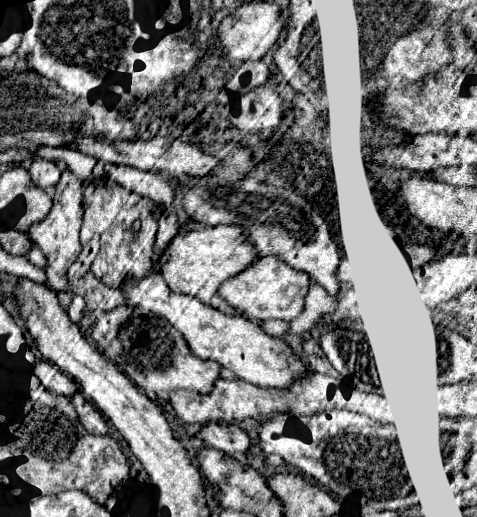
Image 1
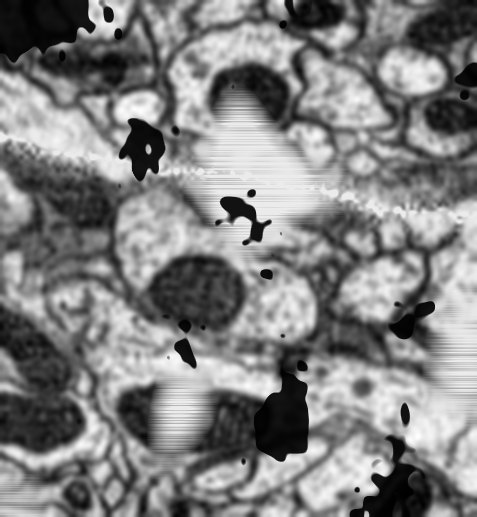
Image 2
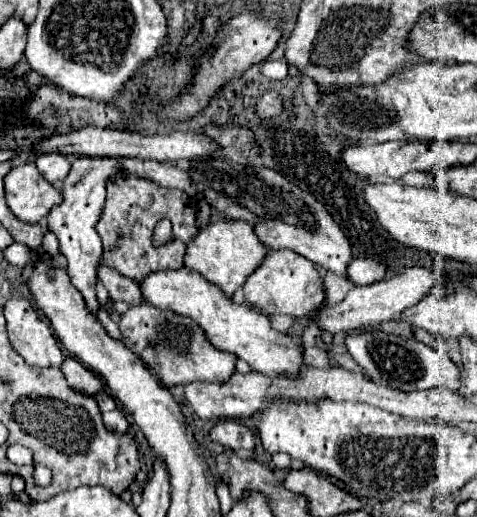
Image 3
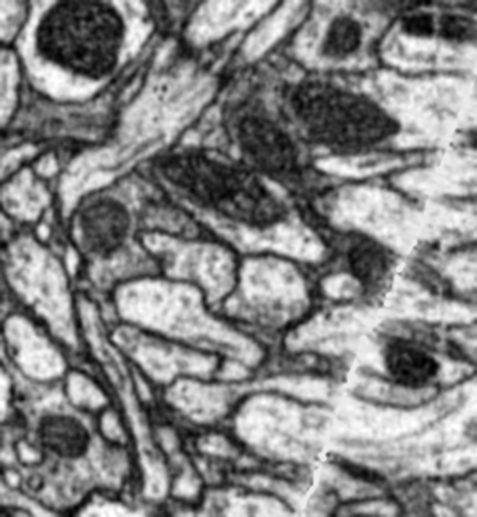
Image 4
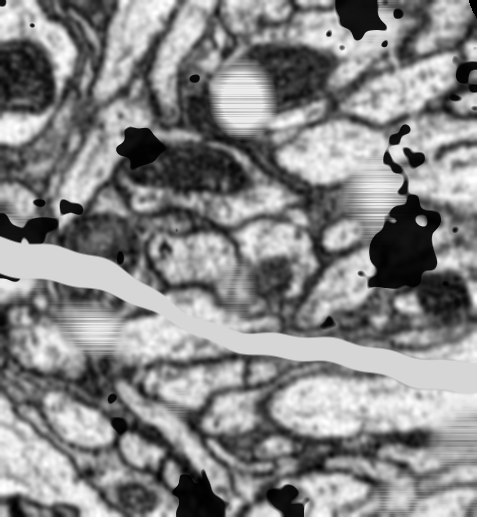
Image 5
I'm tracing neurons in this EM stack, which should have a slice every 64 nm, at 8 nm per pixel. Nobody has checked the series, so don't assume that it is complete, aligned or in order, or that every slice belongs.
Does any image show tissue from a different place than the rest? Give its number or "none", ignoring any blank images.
2

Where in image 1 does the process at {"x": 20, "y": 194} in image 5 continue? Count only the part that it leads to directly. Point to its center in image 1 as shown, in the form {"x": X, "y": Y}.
{"x": 46, "y": 174}

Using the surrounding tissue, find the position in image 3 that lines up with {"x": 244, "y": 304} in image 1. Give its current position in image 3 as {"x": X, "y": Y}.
{"x": 268, "y": 298}

